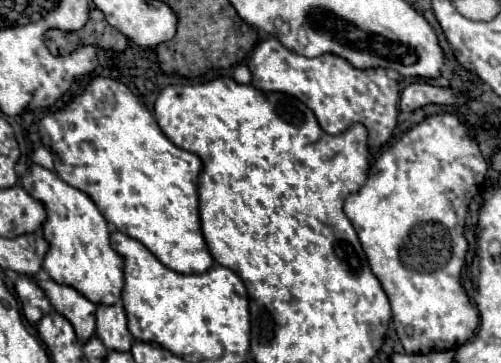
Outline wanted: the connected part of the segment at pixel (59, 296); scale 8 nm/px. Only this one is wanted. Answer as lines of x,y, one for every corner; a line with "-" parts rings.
52,279
38,281
38,285
44,289
52,307
60,315
68,317
68,321
72,321
72,327
76,329
76,337
84,345
88,341
88,337
92,337
96,333
96,317
94,317
96,305
92,301
88,301
84,295
80,295
76,289
58,285

